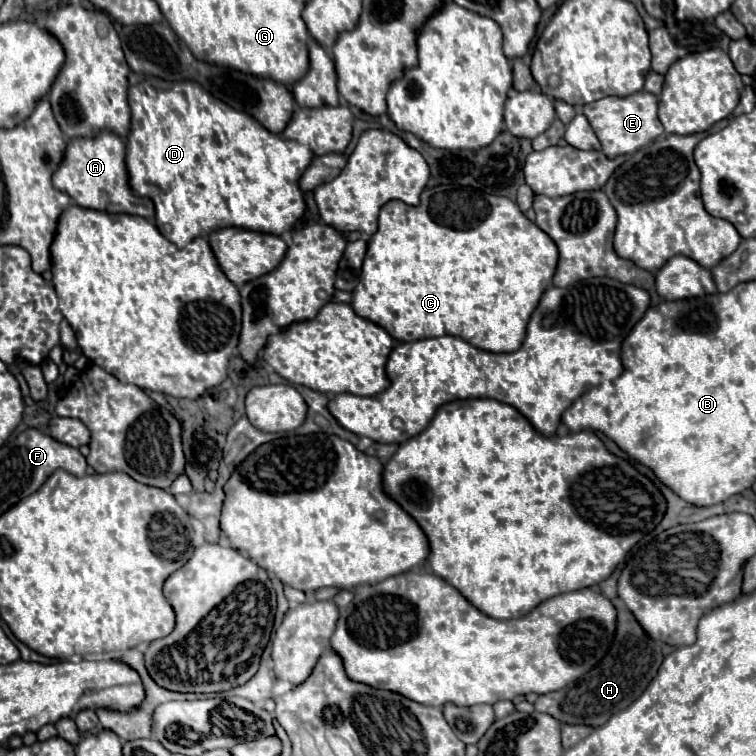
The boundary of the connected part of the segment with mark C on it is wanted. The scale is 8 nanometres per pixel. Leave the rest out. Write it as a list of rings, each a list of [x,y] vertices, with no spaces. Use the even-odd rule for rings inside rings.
[[[435,186],[435,188],[427,188],[421,194],[421,204],[419,206],[407,206],[405,202],[391,200],[381,208],[379,228],[369,238],[367,254],[365,254],[365,260],[363,260],[363,274],[361,274],[361,280],[359,280],[357,288],[353,290],[351,306],[361,318],[367,318],[367,320],[379,324],[381,328],[385,328],[399,342],[415,342],[415,340],[421,340],[421,338],[451,334],[451,336],[459,336],[459,338],[467,340],[471,346],[479,348],[479,350],[515,352],[521,346],[523,338],[525,338],[525,328],[527,328],[531,312],[535,310],[541,294],[551,286],[555,266],[557,266],[557,246],[555,246],[555,242],[543,230],[539,230],[531,220],[527,220],[523,216],[523,212],[517,208],[515,202],[511,202],[505,196],[483,194],[483,192],[473,190],[473,188]]]

